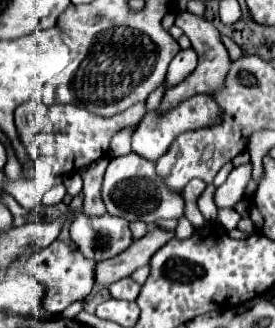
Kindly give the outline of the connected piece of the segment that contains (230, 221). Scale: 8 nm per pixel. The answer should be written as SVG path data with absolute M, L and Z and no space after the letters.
M220 209L220 211L218 211L218 223L220 223L226 231L236 229L238 221L240 221L240 215L238 215L234 209Z

